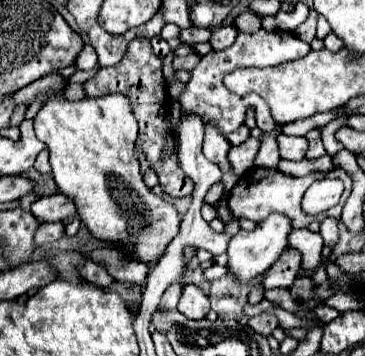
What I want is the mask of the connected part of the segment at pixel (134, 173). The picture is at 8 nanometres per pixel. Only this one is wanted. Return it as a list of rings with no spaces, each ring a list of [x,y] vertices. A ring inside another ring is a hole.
[[[109,93],[105,97],[83,97],[79,101],[69,101],[63,95],[55,95],[43,103],[43,107],[33,117],[35,135],[49,147],[49,163],[53,179],[61,193],[73,197],[77,205],[77,215],[81,223],[99,239],[123,241],[127,251],[143,263],[157,263],[165,253],[165,247],[179,231],[179,213],[173,205],[153,195],[145,187],[139,161],[135,157],[135,139],[137,139],[137,119],[133,117],[133,107],[123,93]],[[139,239],[139,249],[133,249],[131,241]]]

